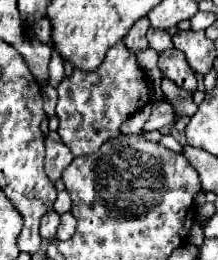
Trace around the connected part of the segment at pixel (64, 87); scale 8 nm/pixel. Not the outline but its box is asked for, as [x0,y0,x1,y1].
[57,42,151,156]

